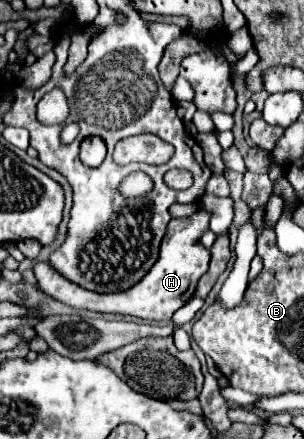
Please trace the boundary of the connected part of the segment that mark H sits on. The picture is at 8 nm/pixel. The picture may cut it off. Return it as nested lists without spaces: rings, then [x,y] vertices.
[[[203,210],[195,212],[189,218],[173,218],[167,226],[167,232],[161,242],[159,258],[153,264],[151,272],[147,272],[147,276],[143,276],[139,284],[135,284],[133,288],[127,288],[127,292],[109,292],[109,294],[87,292],[85,288],[79,288],[79,284],[55,272],[55,268],[51,268],[49,262],[37,262],[33,268],[37,286],[47,296],[71,308],[109,312],[109,314],[129,314],[129,316],[137,316],[143,320],[155,320],[155,322],[171,320],[175,310],[179,310],[183,304],[187,304],[193,298],[195,286],[209,266],[209,250],[199,242],[199,236],[203,234],[203,230],[207,230],[207,226],[209,226],[209,216]]]

